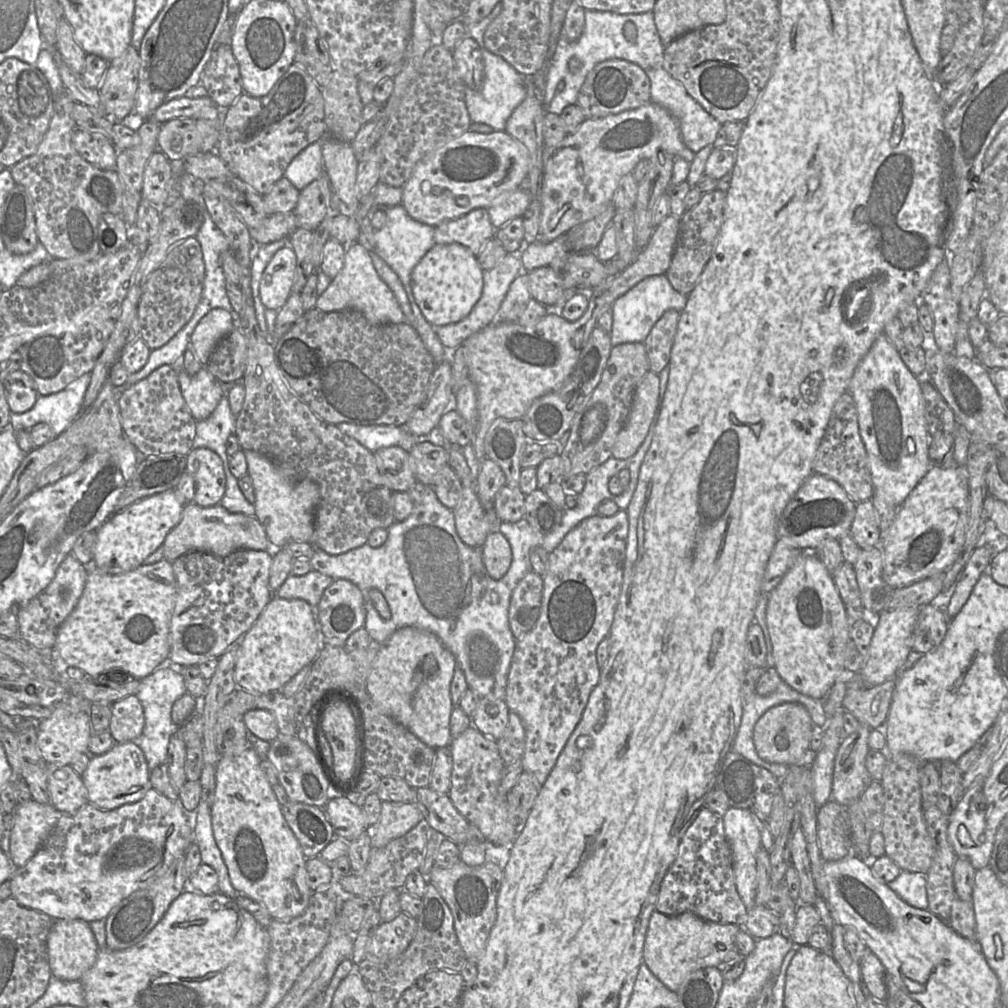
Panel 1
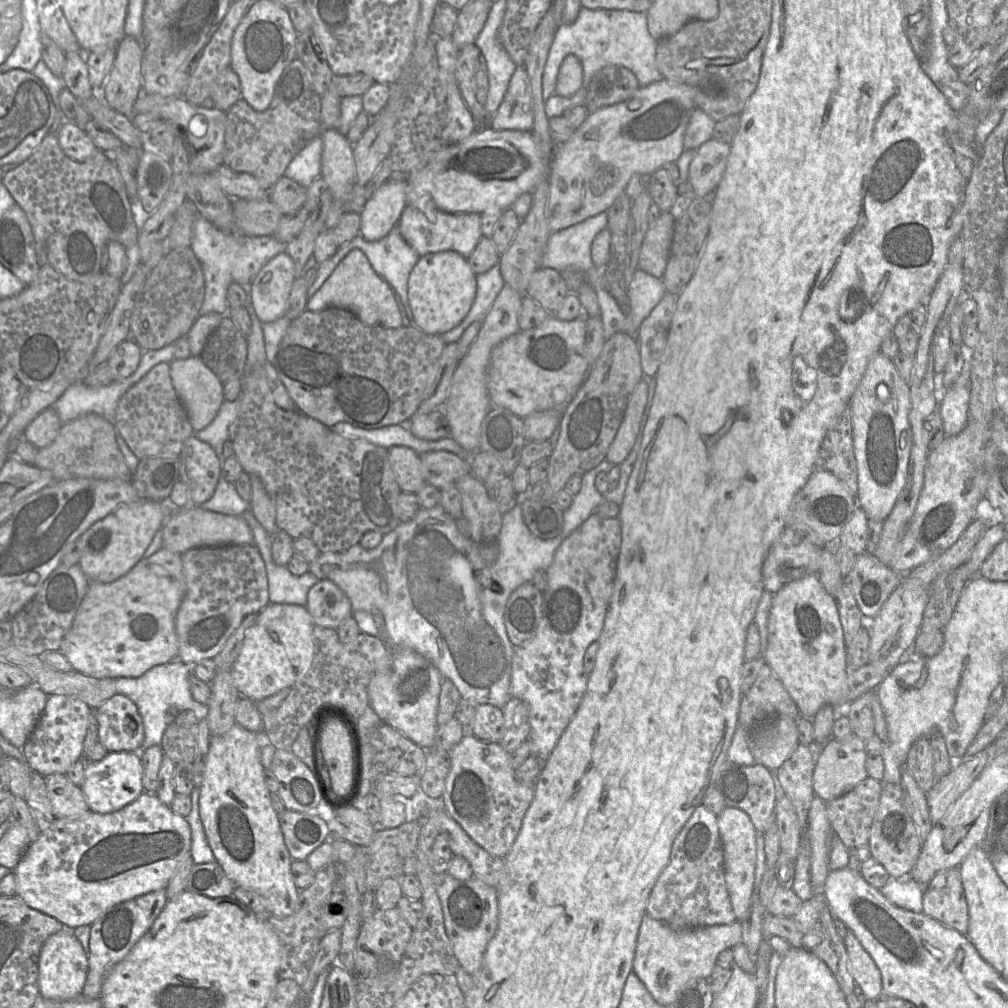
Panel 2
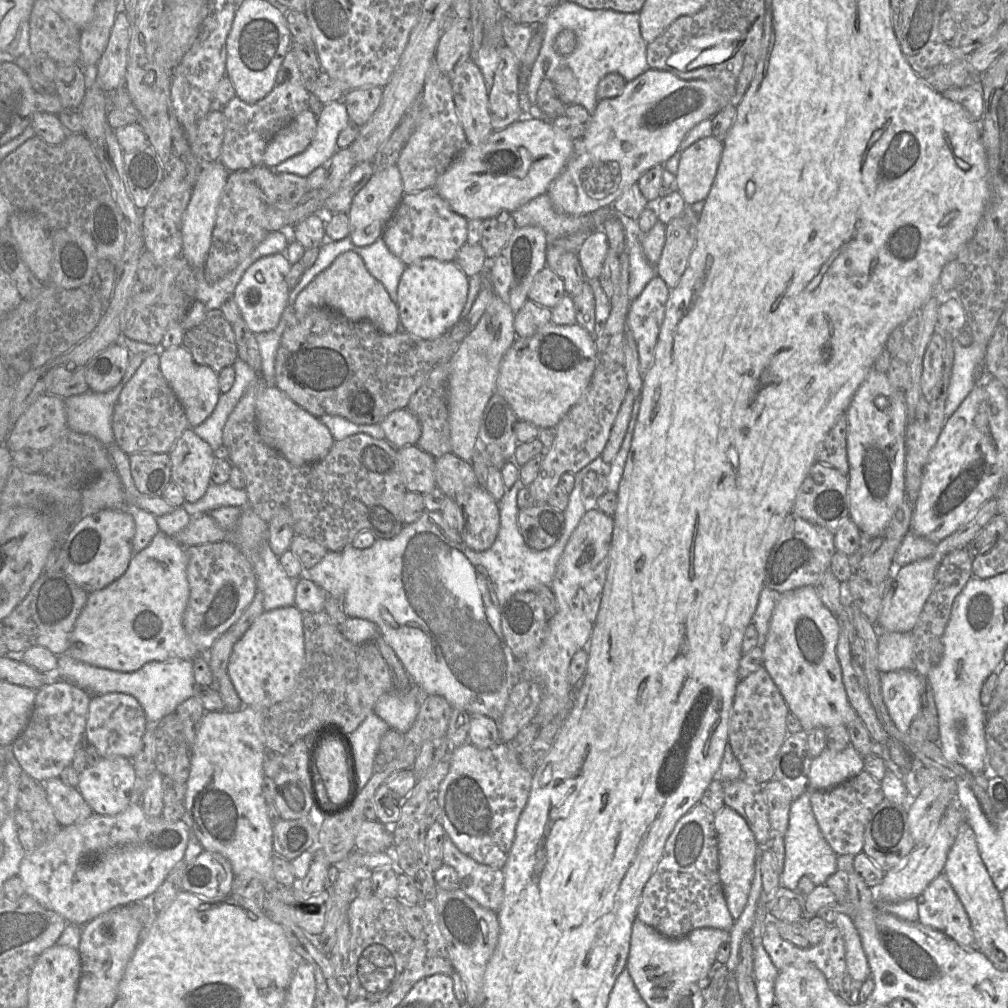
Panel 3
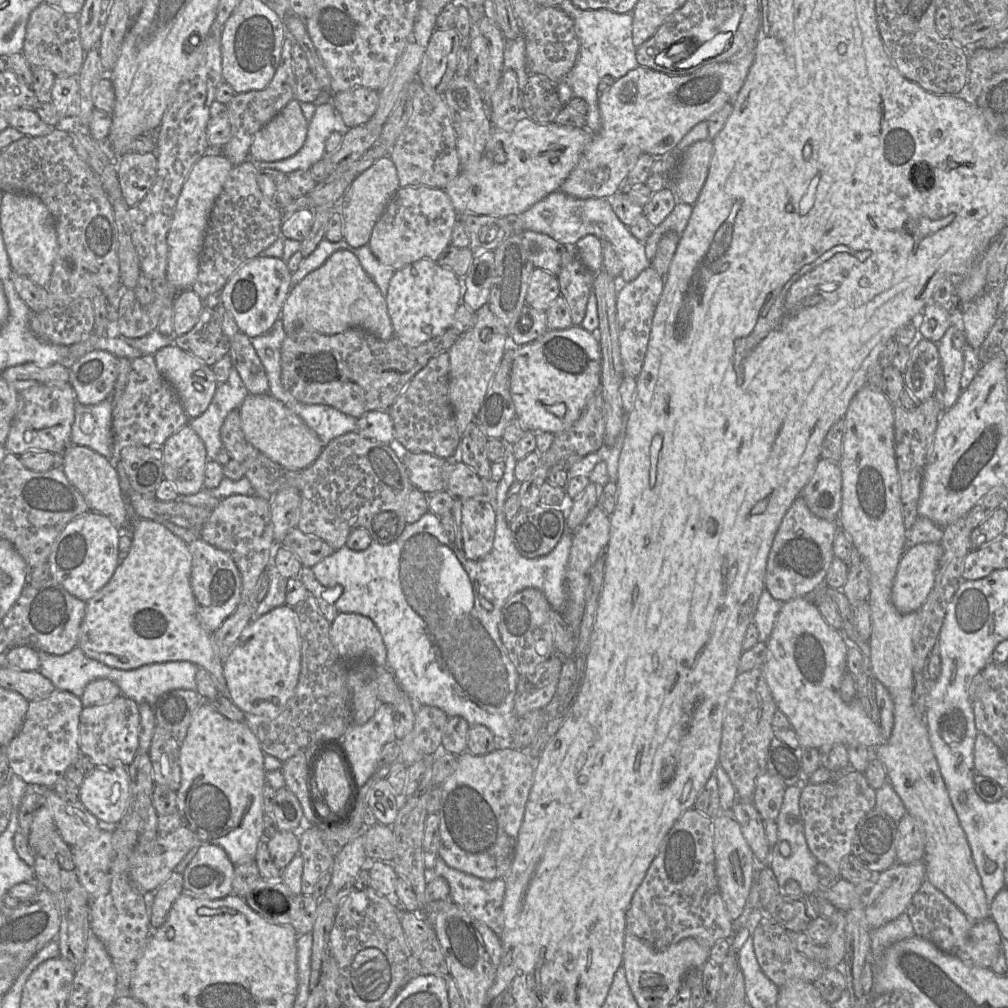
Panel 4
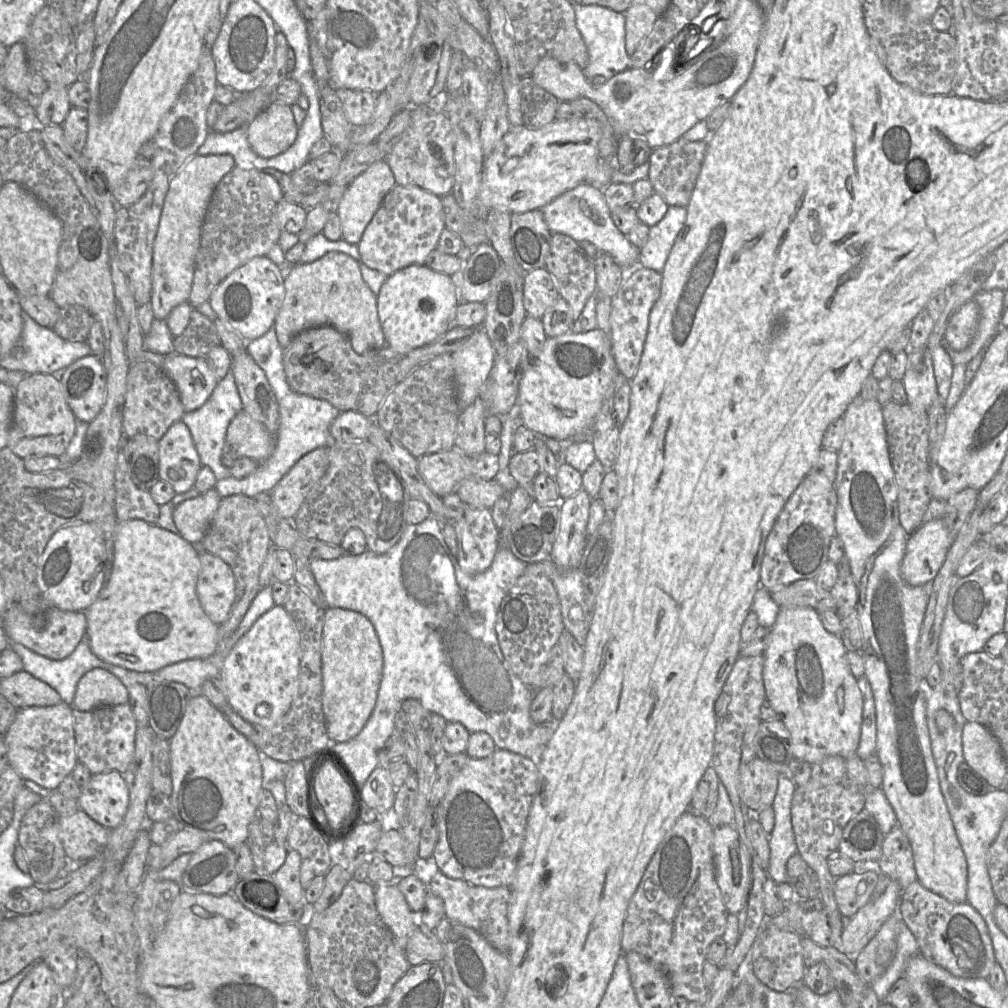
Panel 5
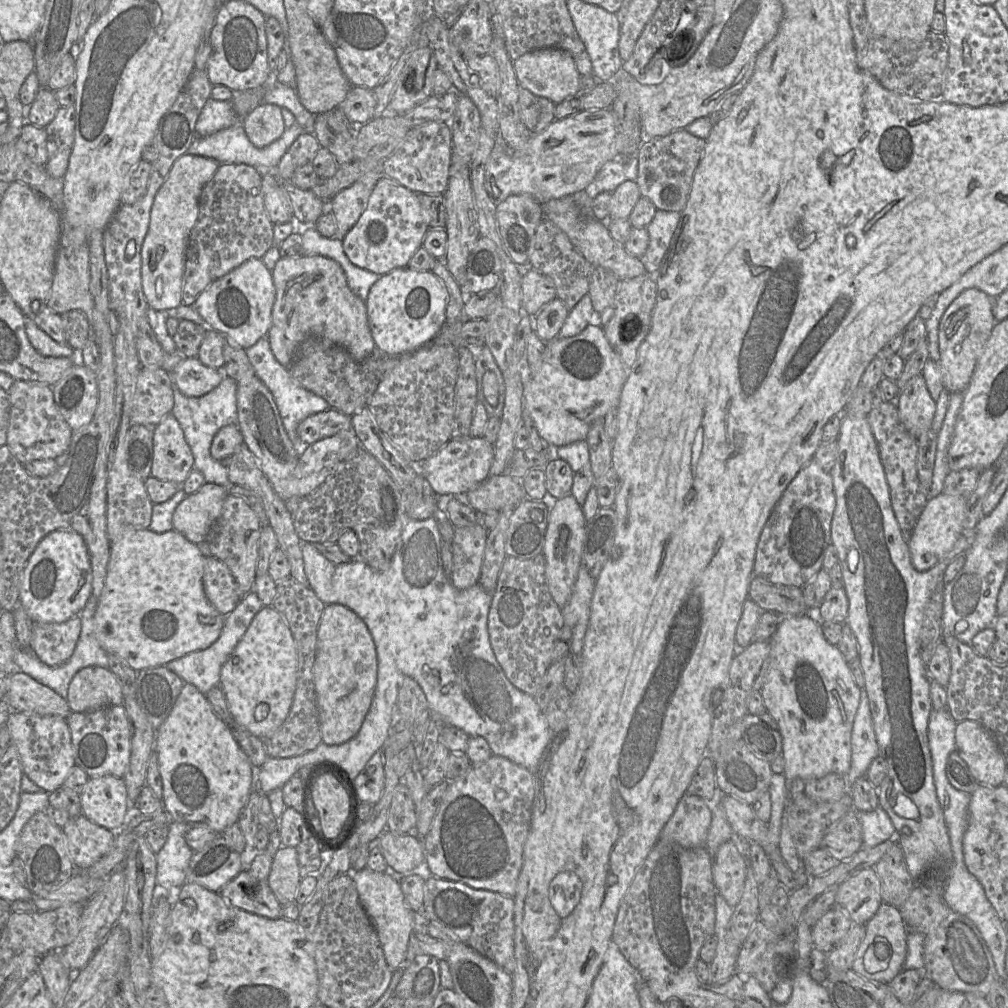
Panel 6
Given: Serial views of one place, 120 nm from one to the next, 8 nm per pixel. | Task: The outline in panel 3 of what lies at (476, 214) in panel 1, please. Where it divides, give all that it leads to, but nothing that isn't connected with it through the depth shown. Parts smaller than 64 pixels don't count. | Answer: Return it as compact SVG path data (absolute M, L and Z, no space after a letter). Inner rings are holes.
M435 187L405 193L381 238L388 249L406 266L427 257L454 261L459 249L467 242L468 220L454 212Z

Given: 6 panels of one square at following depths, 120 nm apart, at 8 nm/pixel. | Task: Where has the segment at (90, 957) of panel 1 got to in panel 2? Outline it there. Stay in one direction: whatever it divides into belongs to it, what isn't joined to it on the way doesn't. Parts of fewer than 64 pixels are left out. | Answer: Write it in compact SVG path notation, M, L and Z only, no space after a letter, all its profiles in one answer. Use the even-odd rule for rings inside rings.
M63 929L44 942L38 961L39 995L51 1000L68 1001L81 996L88 973L88 954L73 934L73 929Z

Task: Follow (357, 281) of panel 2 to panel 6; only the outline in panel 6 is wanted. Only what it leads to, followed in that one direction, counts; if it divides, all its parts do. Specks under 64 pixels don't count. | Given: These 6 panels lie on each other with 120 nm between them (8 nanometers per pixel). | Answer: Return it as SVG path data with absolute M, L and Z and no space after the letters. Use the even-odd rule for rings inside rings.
M301 255L294 258L281 257L271 272L276 298L272 309L271 326L267 336L271 350L282 366L289 367L291 365L297 347L310 336L319 337L332 344L344 347L357 361L363 361L368 357L385 355L376 348L373 340L365 301L351 291L342 267L335 260L321 255Z

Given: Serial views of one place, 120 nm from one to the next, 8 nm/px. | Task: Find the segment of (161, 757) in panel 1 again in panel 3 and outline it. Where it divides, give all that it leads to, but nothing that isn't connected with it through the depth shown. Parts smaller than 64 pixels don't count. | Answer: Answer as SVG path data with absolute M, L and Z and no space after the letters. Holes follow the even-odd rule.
M68 654L58 656L56 676L67 680L91 695L125 693L133 696L146 715L146 729L156 730L162 718L175 713L176 708L194 696L193 660L172 659L152 661L134 672L118 672L92 666L73 659Z

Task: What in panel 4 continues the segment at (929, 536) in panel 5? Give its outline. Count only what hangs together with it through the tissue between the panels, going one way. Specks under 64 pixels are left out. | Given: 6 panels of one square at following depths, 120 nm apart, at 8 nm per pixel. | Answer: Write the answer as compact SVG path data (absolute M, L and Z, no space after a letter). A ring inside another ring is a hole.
M921 543L906 549L897 567L891 599L901 613L921 609L930 594L942 555L940 543Z

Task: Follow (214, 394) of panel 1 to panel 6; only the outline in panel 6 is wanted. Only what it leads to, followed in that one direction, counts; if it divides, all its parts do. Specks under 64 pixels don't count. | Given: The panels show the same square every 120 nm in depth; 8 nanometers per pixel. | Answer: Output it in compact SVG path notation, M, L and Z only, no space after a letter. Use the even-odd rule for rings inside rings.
M197 357L185 358L170 374L175 386L188 397L209 393L225 376L222 370L205 366Z

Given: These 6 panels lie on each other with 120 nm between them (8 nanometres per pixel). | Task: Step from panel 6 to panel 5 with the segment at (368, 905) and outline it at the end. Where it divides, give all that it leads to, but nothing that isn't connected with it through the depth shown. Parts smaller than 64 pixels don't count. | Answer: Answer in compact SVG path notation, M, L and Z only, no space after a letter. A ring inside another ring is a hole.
M394 881L377 882L373 885L377 911L400 943L400 947L405 949L408 938L417 924L417 913L411 910Z

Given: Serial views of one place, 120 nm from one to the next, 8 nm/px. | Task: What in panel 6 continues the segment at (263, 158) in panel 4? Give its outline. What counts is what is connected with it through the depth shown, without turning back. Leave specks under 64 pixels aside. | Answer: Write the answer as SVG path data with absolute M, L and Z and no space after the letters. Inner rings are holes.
M261 103L242 118L242 124L251 143L259 148L276 141L286 129L281 107L276 104Z

